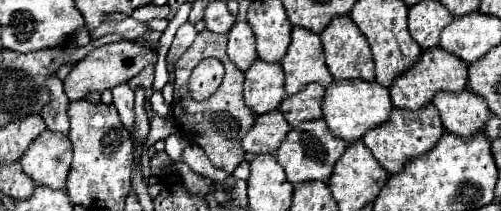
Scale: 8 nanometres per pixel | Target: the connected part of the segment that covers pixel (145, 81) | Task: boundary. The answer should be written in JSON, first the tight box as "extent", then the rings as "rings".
{"extent":[128,66,154,90],"rings":[[[148,66],[140,72],[140,76],[132,78],[128,84],[132,86],[132,90],[136,88],[152,88],[152,80],[154,80],[154,66]]]}

